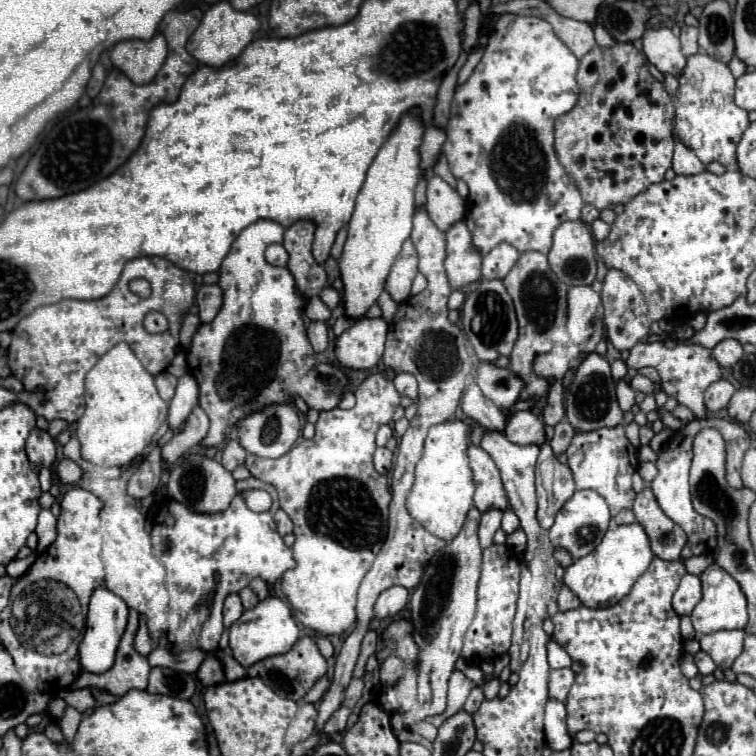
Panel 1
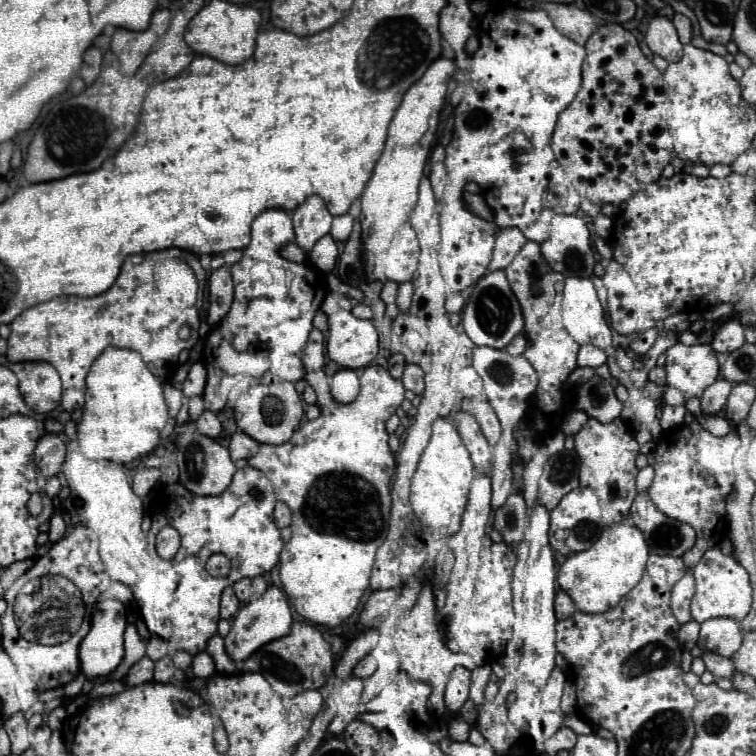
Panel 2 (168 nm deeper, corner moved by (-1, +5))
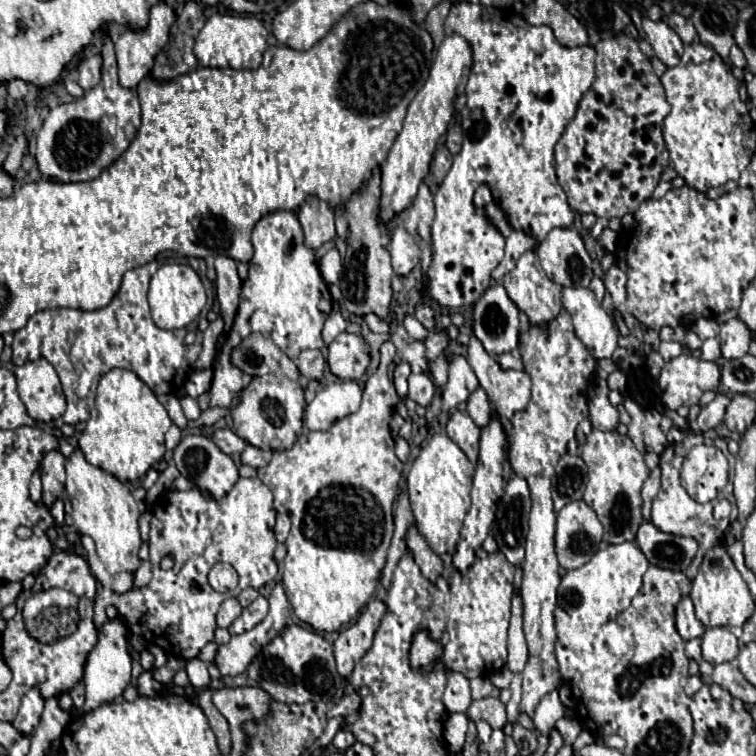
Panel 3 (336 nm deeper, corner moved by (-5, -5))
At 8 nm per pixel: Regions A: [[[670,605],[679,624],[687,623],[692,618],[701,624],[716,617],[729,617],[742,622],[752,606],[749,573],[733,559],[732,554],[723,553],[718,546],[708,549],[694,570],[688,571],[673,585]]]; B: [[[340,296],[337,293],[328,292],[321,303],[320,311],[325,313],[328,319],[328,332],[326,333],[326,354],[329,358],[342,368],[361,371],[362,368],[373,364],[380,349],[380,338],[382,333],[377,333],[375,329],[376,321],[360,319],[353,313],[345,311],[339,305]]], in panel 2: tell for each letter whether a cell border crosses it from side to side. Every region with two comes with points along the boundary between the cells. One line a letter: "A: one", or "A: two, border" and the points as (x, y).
A: two, border (691, 571), (695, 585), (689, 606), (691, 618)
B: one

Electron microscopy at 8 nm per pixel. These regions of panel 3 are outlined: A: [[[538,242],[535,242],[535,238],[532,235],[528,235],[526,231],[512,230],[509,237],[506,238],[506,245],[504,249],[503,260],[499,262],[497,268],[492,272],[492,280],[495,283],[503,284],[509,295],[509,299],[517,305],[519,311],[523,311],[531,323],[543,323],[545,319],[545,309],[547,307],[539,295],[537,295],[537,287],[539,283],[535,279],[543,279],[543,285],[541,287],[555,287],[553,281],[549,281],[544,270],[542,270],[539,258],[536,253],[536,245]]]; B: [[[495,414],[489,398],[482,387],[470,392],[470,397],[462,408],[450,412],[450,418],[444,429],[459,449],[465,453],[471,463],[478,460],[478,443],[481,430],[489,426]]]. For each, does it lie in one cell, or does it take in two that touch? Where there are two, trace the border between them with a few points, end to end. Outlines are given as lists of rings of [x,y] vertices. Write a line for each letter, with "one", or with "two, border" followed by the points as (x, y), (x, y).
A: two, border (535, 250), (527, 250), (516, 261), (513, 268), (500, 280), (501, 282)
B: two, border (462, 408), (471, 419), (480, 430)

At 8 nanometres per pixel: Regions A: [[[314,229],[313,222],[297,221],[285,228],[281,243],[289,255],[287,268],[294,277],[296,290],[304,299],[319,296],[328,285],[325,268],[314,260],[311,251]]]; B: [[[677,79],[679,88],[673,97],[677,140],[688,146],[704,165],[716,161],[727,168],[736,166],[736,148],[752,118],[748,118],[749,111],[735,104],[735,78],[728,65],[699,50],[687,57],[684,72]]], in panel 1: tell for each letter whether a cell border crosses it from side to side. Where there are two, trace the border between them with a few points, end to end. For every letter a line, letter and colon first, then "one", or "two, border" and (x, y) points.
A: one
B: one

